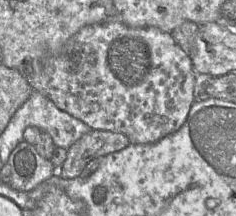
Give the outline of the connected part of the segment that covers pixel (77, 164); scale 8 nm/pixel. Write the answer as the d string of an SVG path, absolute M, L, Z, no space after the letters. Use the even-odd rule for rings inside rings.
M93 129L84 134L70 148L67 149L67 158L63 165L59 168L59 176L65 179L73 179L79 177L86 165L97 157L104 157L110 153L120 151L130 144L129 138L120 133L105 130Z

